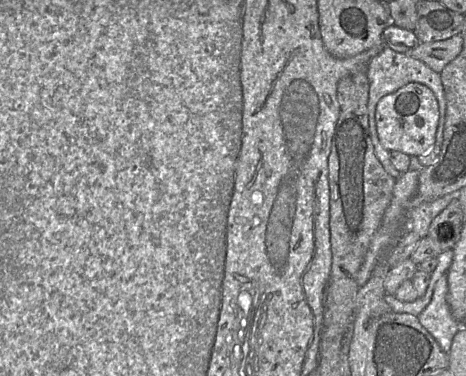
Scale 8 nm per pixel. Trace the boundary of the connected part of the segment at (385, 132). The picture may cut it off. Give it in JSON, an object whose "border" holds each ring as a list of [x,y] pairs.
{"border":[[[410,83],[383,97],[376,110],[376,128],[381,145],[389,152],[400,152],[410,158],[428,154],[436,142],[439,106],[433,92],[426,86]]]}

